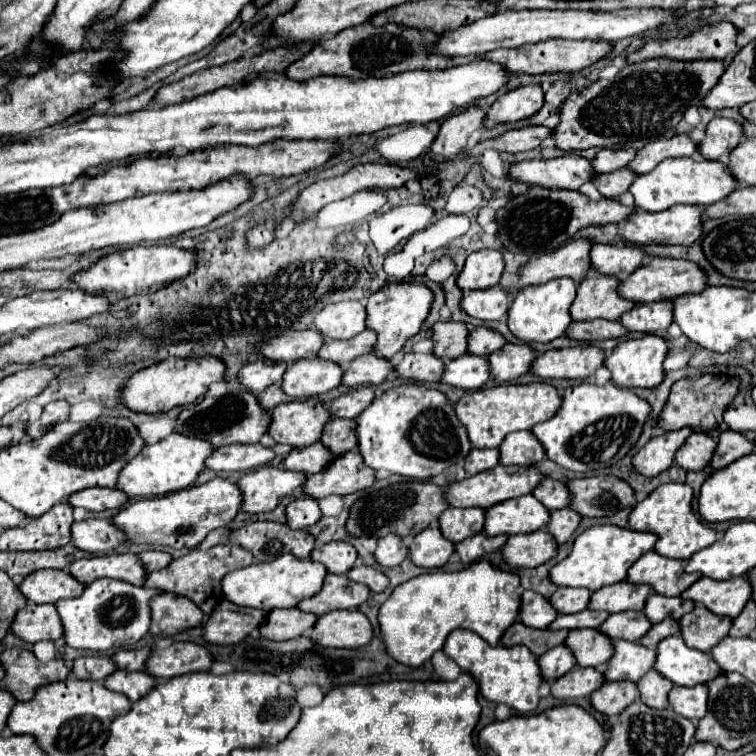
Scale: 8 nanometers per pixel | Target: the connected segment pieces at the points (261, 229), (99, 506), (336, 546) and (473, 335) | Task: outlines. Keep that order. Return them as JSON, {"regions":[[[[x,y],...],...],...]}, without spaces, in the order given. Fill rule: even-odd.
{"regions":[[[[258,225],[254,229],[250,229],[246,233],[246,239],[252,247],[262,247],[262,245],[268,245],[272,239],[274,239],[274,229],[268,229],[266,225]]],[[[84,489],[80,493],[74,493],[70,499],[70,505],[84,507],[88,511],[104,511],[104,509],[116,509],[124,503],[128,503],[128,495],[120,493],[120,489]]],[[[330,541],[326,545],[318,545],[312,551],[312,559],[324,563],[330,573],[348,573],[356,563],[358,553],[354,545],[346,541]]],[[[474,327],[468,335],[468,351],[474,355],[490,355],[504,347],[506,339],[488,327]]]]}

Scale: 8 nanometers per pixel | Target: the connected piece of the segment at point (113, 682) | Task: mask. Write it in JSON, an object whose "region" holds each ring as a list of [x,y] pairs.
{"region":[[[116,671],[110,677],[106,677],[104,685],[108,685],[108,689],[124,693],[130,701],[138,701],[140,697],[144,697],[150,689],[154,689],[156,679],[148,677],[148,673],[144,671]]]}

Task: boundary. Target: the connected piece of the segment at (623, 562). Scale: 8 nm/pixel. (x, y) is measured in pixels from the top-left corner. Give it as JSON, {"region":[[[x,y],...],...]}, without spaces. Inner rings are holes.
{"region":[[[594,525],[576,537],[570,555],[552,567],[550,579],[556,585],[586,587],[590,591],[624,581],[626,573],[634,565],[634,561],[638,557],[642,557],[644,553],[652,551],[656,541],[658,541],[658,537],[654,533],[634,531],[634,529],[616,527],[616,525]]]}

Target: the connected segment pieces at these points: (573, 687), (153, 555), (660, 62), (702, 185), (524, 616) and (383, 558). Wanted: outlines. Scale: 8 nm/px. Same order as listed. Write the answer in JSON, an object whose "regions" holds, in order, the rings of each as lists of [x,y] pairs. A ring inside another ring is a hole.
{"regions":[[[[576,667],[572,673],[566,673],[564,677],[558,677],[552,683],[552,695],[560,701],[570,701],[578,697],[588,697],[592,691],[600,689],[604,685],[604,673],[600,673],[594,667]]],[[[150,549],[150,551],[140,553],[140,559],[142,559],[142,563],[144,563],[144,567],[146,567],[148,573],[150,573],[150,571],[164,569],[164,567],[172,561],[170,553],[166,553],[166,551],[158,551],[158,549]]],[[[648,59],[624,67],[614,81],[598,79],[584,89],[576,99],[564,101],[560,109],[560,123],[554,127],[556,145],[564,151],[580,151],[588,147],[626,147],[638,139],[656,139],[672,129],[672,117],[680,117],[688,107],[700,105],[708,91],[718,83],[724,73],[724,61],[672,61],[672,59]]],[[[674,157],[662,161],[652,173],[636,177],[636,181],[630,187],[630,193],[634,195],[636,209],[666,211],[668,207],[678,203],[708,207],[716,201],[722,201],[724,197],[728,197],[728,193],[736,189],[738,189],[738,181],[728,173],[726,163],[708,161],[708,159],[698,161],[698,157]]],[[[536,591],[522,593],[522,607],[520,607],[520,621],[534,629],[548,627],[558,617],[556,609],[552,609],[550,599],[542,597]]],[[[388,535],[378,539],[378,549],[374,555],[378,563],[384,567],[398,567],[408,557],[408,547],[404,545],[402,537]]]]}

